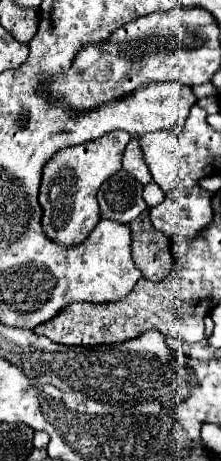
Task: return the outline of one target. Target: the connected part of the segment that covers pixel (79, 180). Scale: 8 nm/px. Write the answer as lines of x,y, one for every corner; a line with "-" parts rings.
113,130
97,140
59,150
59,154
55,154
55,158
43,166
39,204
43,206
43,230
51,240
63,246
75,246
89,236
89,232
101,220
95,196
101,184
111,174
121,170
121,156
129,140
129,132

